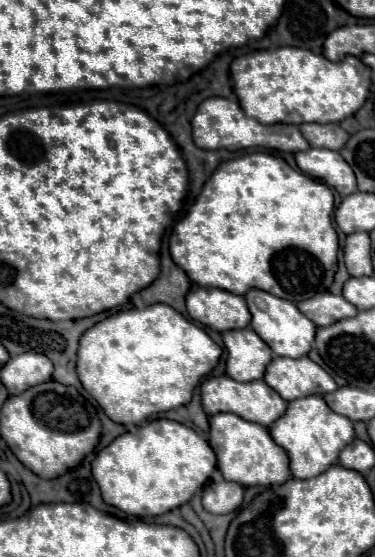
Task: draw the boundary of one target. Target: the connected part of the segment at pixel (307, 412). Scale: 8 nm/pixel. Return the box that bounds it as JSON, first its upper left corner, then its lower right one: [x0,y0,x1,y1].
[270,395,354,479]

